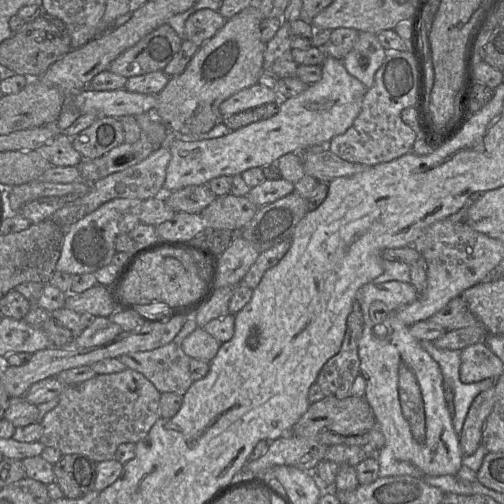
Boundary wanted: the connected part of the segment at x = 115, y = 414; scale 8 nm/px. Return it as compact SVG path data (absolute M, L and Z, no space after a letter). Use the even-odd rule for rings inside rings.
M130 368L111 374L96 374L78 385L68 385L59 395L58 404L44 416L41 422L42 435L39 442L44 446L59 450L62 455L78 454L96 463L114 459L120 444L137 443L148 434L160 417L160 394L143 374Z

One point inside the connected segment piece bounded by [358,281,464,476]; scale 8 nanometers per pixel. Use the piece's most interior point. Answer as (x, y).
(404, 385)

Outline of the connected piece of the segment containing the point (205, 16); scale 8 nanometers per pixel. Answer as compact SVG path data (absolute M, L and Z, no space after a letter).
M196 11L185 22L185 38L200 47L224 26L226 20L218 11Z

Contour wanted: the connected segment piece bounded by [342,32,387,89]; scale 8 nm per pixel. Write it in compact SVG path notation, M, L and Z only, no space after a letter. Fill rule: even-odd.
M359 32L353 48L342 62L348 73L369 89L374 84L375 74L386 54L387 51L380 44L376 34Z

